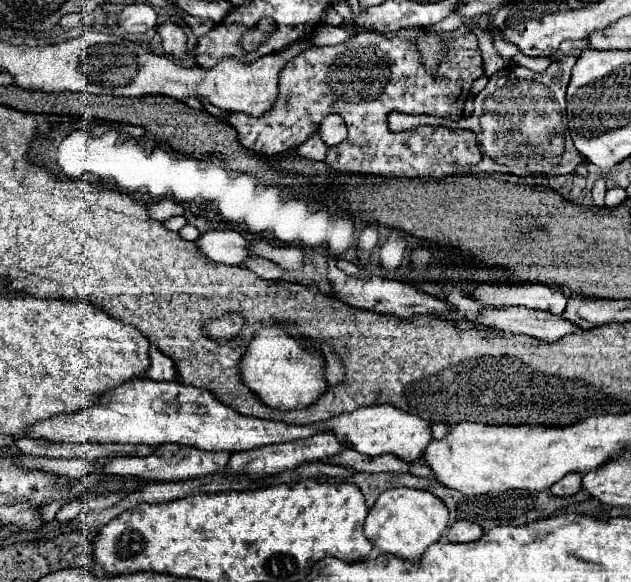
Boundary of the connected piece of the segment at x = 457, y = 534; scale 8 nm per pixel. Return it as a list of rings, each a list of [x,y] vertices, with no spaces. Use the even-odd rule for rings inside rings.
[[[461,520],[461,522],[455,522],[449,530],[447,530],[447,540],[449,542],[475,542],[483,536],[483,530],[481,526],[477,526],[475,522],[467,522],[467,520]]]

